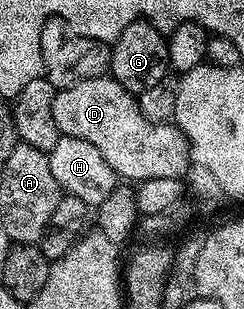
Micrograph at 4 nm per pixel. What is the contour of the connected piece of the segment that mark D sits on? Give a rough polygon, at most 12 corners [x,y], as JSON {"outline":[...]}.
{"outline":[[110,75],[58,90],[53,123],[132,183],[182,178],[178,125]]}

